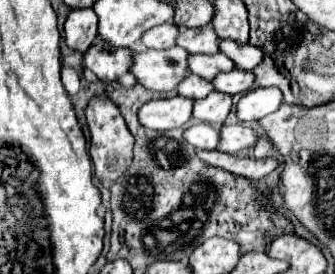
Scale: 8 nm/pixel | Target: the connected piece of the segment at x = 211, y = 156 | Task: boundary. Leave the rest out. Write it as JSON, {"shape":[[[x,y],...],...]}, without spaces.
{"shape":[[[199,151],[199,159],[205,163],[211,163],[213,167],[221,167],[225,171],[231,171],[235,175],[245,175],[249,179],[259,179],[269,175],[279,167],[279,161],[275,157],[265,157],[265,159],[241,159],[223,151]]]}

